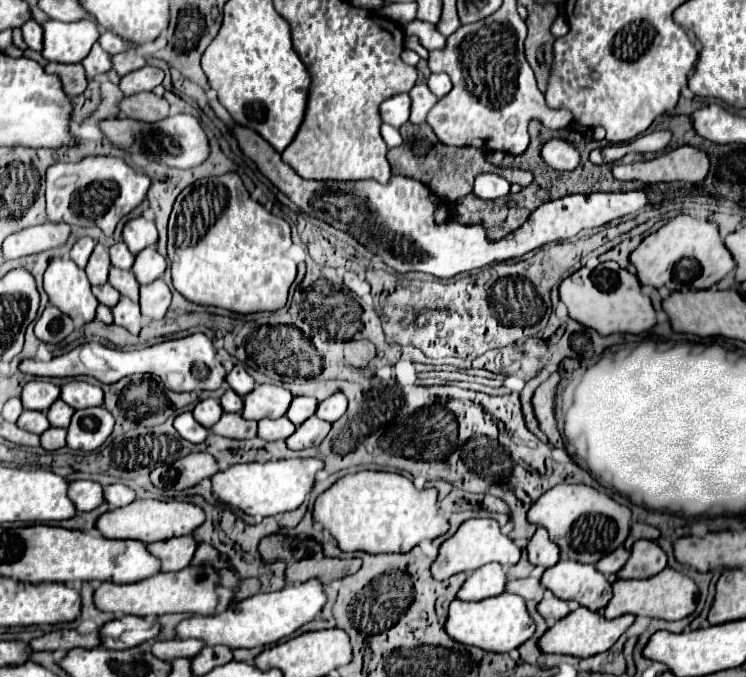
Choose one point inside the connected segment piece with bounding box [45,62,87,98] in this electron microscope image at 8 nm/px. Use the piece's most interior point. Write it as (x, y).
(72, 76)

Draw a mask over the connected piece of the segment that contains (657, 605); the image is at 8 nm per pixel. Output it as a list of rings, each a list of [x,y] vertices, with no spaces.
[[[665,568],[663,572],[647,580],[617,580],[613,584],[613,598],[605,608],[605,616],[609,620],[623,614],[649,616],[649,618],[661,618],[661,620],[681,620],[695,612],[697,592],[699,592],[699,586],[695,584],[695,580],[673,568]]]

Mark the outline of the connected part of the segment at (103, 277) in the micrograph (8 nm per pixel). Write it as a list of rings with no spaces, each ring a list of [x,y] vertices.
[[[97,242],[89,262],[87,262],[87,276],[89,276],[89,282],[91,284],[105,284],[107,282],[107,274],[109,274],[109,268],[111,268],[111,258],[107,256],[109,248],[101,242]]]

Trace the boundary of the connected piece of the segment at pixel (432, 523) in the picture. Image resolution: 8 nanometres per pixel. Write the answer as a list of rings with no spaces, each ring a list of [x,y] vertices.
[[[373,470],[339,478],[317,498],[313,518],[331,530],[343,552],[409,552],[421,540],[433,540],[449,530],[449,520],[439,512],[435,488],[417,490],[403,474]]]

